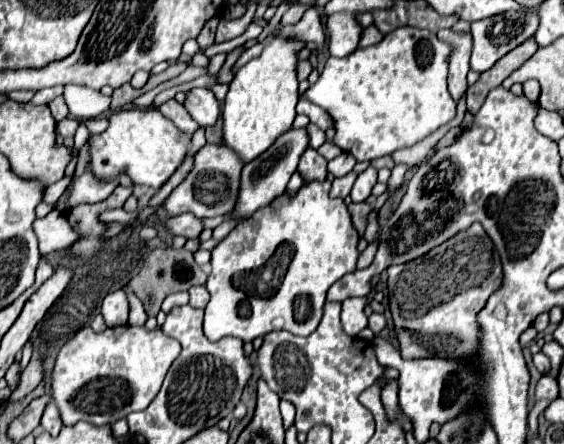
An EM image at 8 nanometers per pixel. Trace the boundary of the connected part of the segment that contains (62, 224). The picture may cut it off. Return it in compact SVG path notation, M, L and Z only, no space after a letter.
M52 210L48 216L37 218L33 224L36 230L38 242L40 242L40 254L46 256L50 252L60 252L72 244L78 242L78 232L70 226L64 210Z

